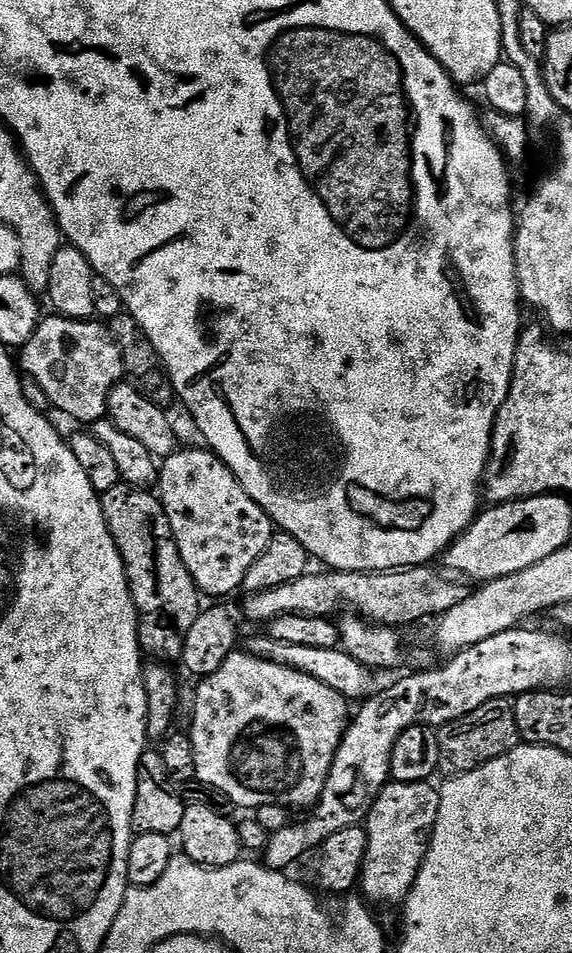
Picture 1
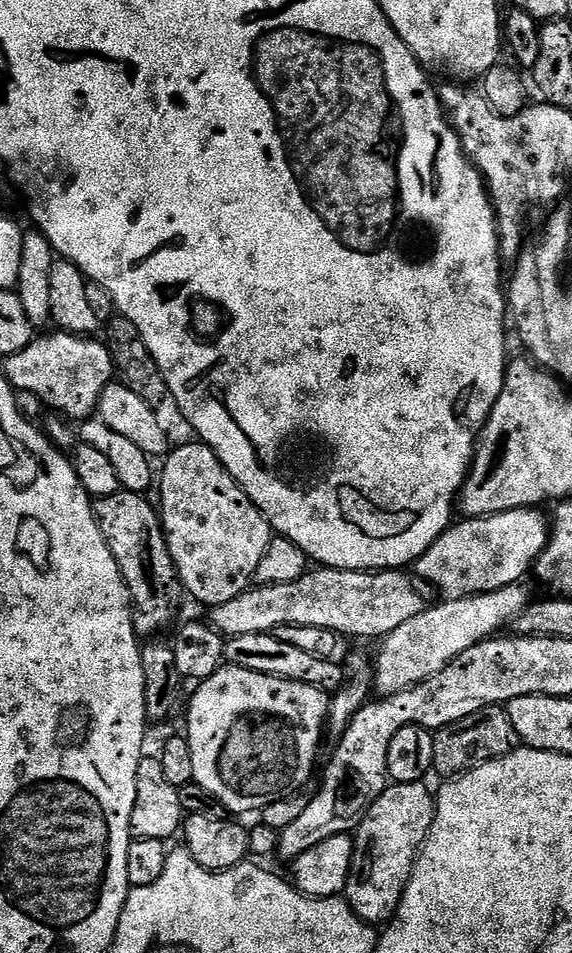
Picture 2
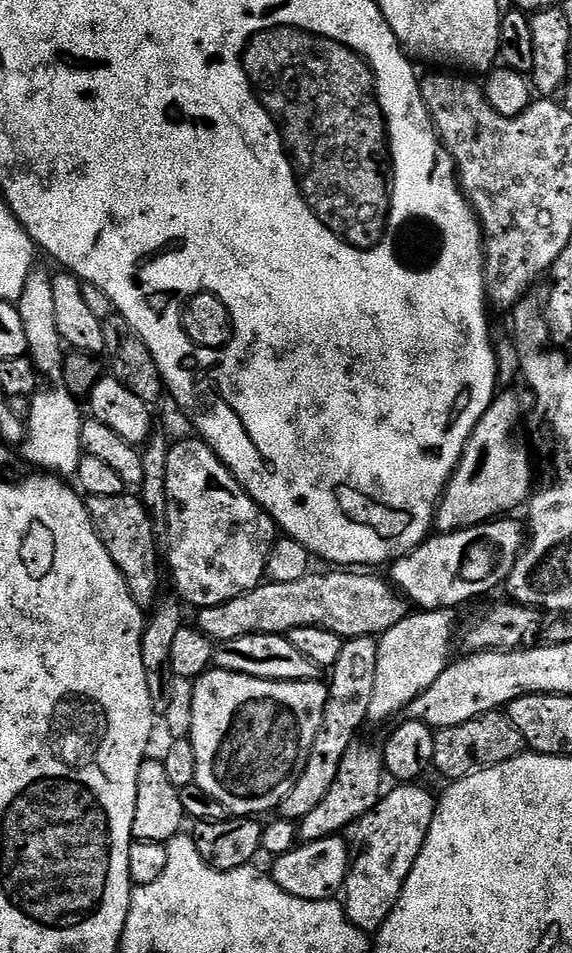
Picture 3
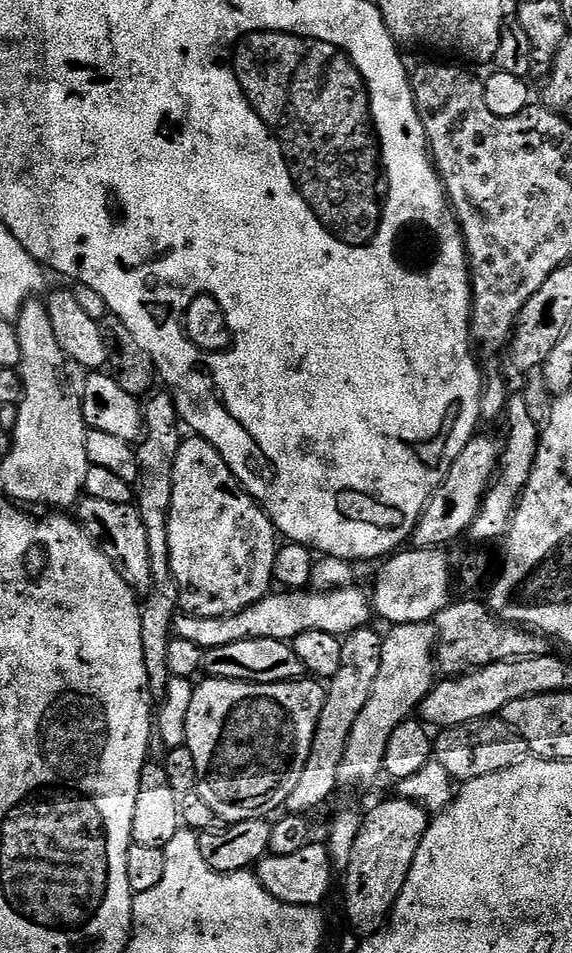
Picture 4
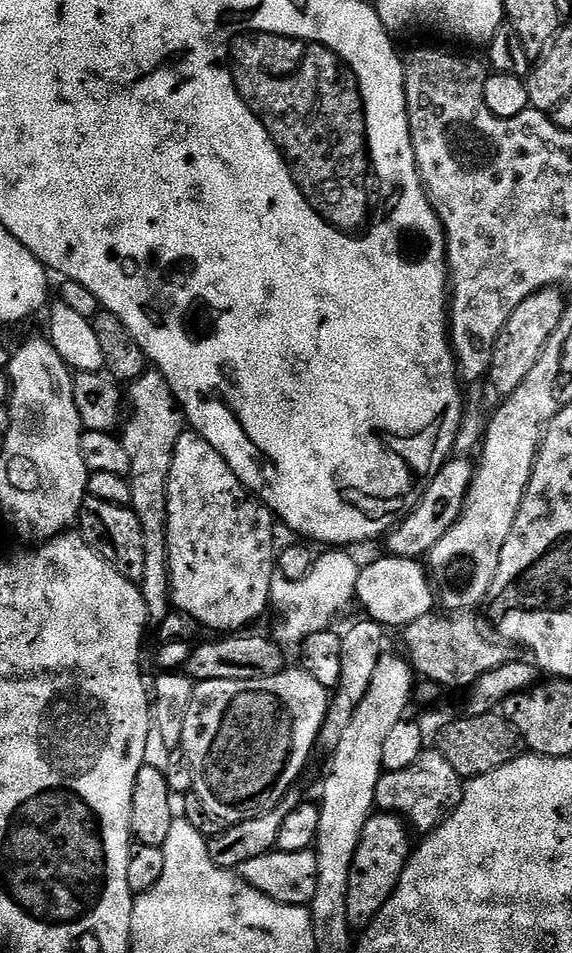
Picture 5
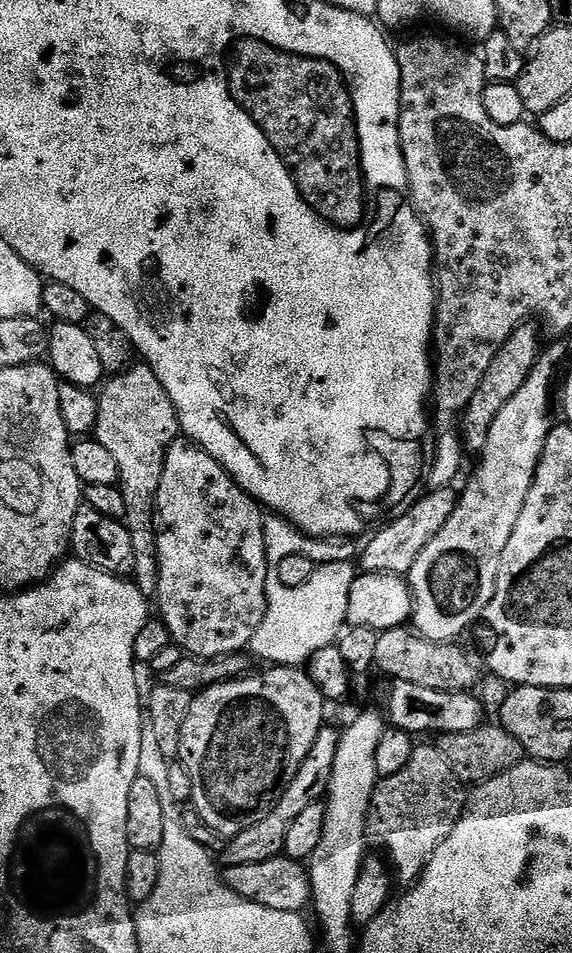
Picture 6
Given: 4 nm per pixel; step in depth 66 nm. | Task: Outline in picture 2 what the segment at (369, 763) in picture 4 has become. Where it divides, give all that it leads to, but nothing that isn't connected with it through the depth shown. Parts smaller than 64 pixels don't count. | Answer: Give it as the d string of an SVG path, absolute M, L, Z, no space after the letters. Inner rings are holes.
M523 583L502 586L493 592L476 593L473 596L460 597L457 600L445 599L437 608L428 606L424 612L410 622L405 622L398 629L383 638L380 653L374 656L374 688L381 697L393 696L402 690L421 684L426 678L438 674L458 654L470 650L470 646L481 644L482 641L495 637L506 624L511 625L528 608L530 597L523 588Z

